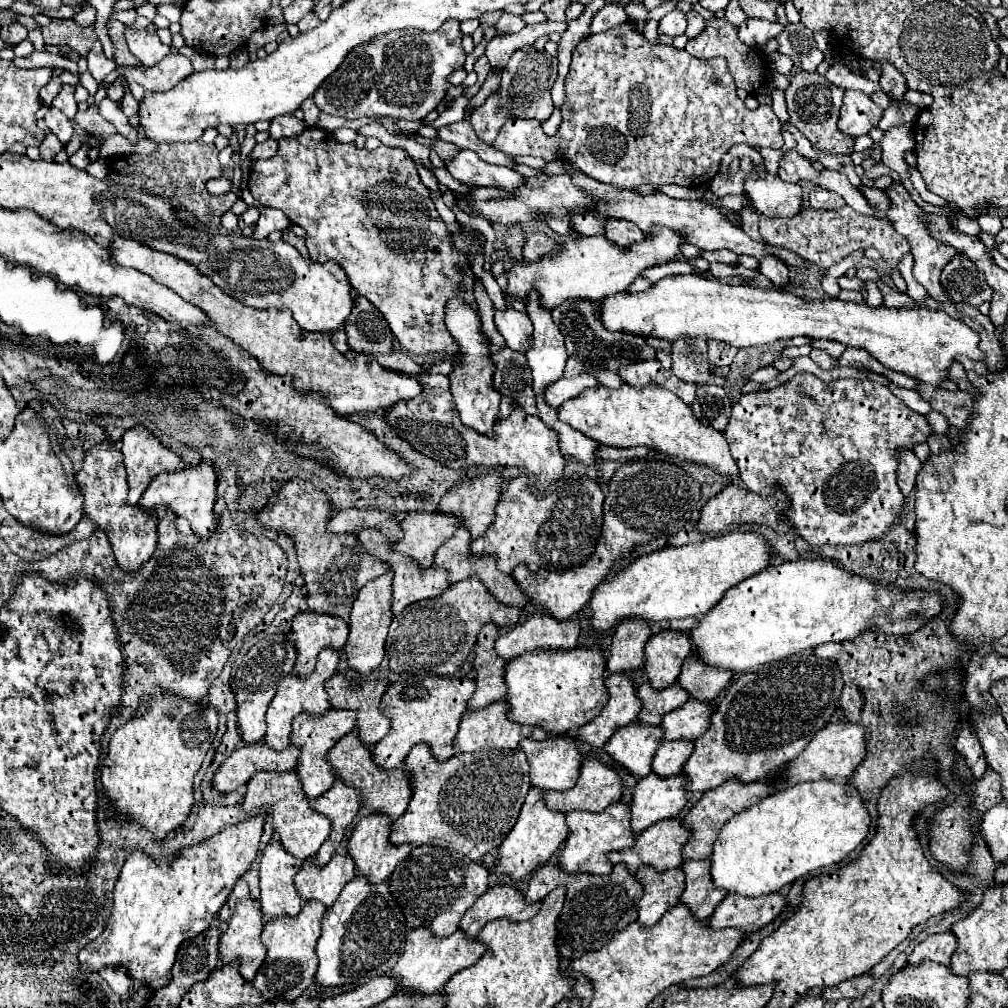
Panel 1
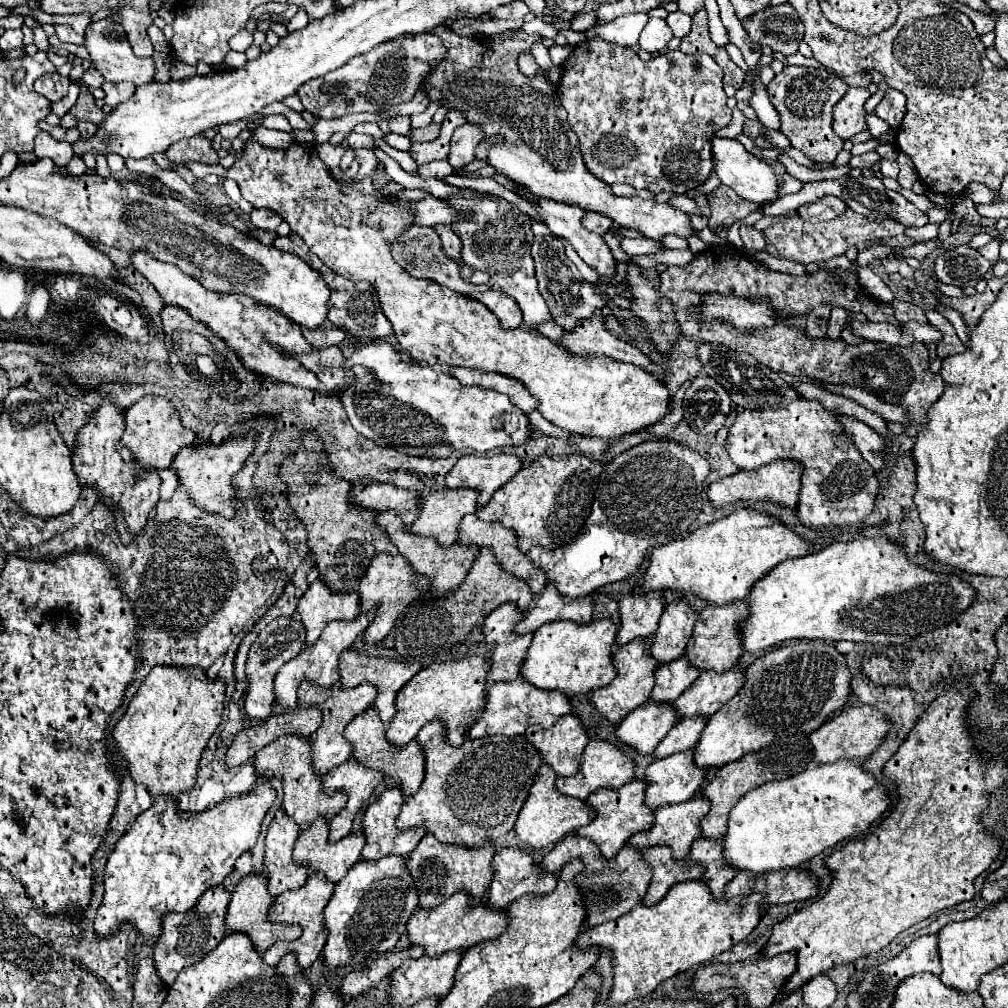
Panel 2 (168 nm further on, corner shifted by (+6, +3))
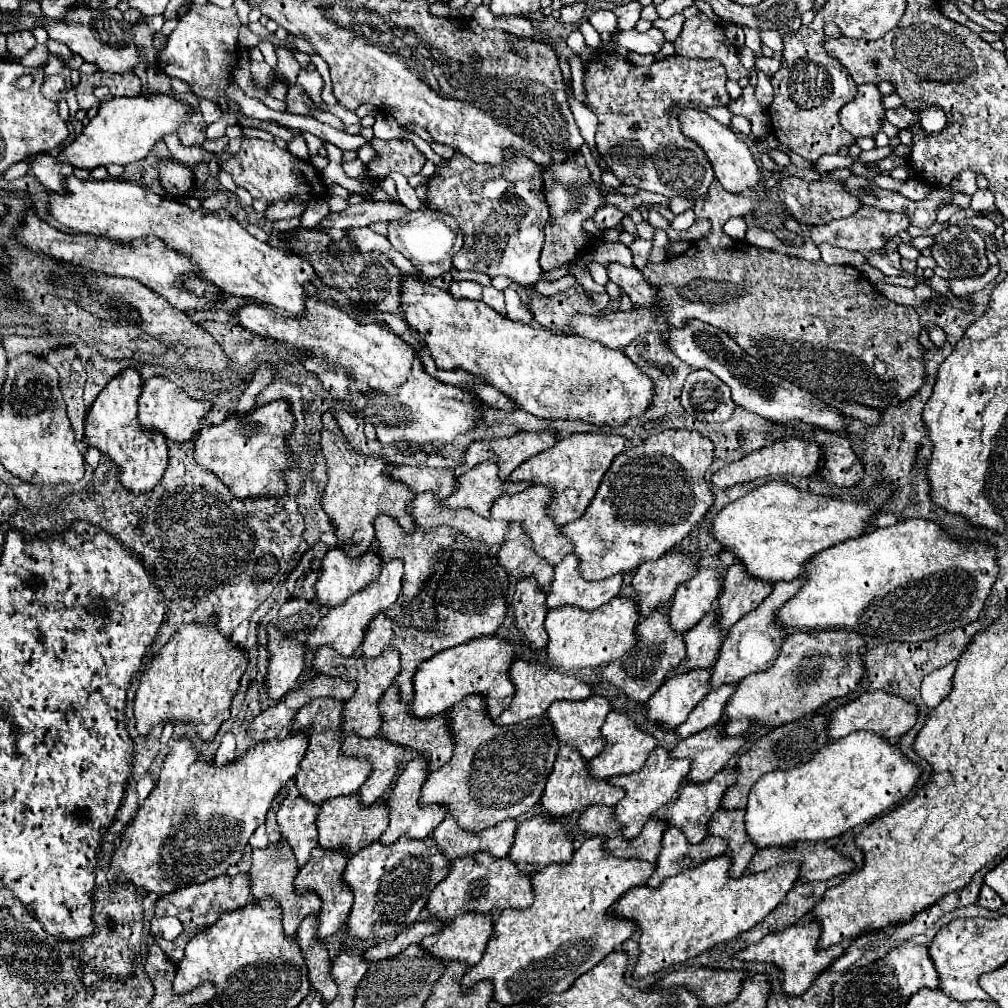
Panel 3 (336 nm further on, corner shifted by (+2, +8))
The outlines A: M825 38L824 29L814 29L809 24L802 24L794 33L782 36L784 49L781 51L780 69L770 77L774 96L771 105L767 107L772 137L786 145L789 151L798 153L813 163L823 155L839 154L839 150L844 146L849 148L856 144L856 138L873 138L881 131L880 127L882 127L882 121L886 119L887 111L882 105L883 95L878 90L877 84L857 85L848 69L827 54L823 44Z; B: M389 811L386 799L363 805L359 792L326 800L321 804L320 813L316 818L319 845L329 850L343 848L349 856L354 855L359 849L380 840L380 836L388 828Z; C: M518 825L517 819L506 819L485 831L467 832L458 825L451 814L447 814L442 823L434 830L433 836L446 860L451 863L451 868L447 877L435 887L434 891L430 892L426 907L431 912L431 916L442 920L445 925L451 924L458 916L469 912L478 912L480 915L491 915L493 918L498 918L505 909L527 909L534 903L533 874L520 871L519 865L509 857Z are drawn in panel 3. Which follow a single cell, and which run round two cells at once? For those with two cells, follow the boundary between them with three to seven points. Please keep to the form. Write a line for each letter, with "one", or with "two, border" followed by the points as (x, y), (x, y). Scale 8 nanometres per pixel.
A: two, border (857, 85), (855, 96), (838, 114), (839, 124), (855, 138)
B: one
C: two, border (508, 856), (498, 857), (487, 851), (476, 851), (469, 855), (460, 856), (451, 863)

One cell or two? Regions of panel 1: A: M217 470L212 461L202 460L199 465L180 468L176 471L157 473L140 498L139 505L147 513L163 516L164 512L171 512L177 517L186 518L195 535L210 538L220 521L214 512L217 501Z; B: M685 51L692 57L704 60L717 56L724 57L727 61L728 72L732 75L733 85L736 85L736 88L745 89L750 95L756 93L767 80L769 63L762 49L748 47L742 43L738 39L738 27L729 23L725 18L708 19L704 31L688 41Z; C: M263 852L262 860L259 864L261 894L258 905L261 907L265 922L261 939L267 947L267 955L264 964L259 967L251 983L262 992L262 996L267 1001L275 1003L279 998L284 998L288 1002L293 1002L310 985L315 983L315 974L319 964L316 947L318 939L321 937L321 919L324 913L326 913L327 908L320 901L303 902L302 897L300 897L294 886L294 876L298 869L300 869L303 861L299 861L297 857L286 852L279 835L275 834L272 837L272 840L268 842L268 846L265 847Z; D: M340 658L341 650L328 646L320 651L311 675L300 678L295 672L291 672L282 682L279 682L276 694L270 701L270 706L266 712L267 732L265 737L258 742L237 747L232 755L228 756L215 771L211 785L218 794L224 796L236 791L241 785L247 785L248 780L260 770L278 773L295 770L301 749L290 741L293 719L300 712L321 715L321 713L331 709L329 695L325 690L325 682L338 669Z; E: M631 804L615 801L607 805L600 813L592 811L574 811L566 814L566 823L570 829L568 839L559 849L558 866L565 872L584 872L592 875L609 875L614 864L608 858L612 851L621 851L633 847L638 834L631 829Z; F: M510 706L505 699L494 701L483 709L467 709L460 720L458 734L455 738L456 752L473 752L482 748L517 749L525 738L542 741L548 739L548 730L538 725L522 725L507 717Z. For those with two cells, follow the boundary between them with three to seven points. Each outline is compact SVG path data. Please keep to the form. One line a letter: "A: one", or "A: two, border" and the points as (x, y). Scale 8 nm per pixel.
A: one
B: one
C: two, border (303, 902), (299, 910), (292, 916), (281, 913), (265, 922)
D: two, border (263, 740), (276, 750), (287, 745), (290, 741)
E: one
F: one

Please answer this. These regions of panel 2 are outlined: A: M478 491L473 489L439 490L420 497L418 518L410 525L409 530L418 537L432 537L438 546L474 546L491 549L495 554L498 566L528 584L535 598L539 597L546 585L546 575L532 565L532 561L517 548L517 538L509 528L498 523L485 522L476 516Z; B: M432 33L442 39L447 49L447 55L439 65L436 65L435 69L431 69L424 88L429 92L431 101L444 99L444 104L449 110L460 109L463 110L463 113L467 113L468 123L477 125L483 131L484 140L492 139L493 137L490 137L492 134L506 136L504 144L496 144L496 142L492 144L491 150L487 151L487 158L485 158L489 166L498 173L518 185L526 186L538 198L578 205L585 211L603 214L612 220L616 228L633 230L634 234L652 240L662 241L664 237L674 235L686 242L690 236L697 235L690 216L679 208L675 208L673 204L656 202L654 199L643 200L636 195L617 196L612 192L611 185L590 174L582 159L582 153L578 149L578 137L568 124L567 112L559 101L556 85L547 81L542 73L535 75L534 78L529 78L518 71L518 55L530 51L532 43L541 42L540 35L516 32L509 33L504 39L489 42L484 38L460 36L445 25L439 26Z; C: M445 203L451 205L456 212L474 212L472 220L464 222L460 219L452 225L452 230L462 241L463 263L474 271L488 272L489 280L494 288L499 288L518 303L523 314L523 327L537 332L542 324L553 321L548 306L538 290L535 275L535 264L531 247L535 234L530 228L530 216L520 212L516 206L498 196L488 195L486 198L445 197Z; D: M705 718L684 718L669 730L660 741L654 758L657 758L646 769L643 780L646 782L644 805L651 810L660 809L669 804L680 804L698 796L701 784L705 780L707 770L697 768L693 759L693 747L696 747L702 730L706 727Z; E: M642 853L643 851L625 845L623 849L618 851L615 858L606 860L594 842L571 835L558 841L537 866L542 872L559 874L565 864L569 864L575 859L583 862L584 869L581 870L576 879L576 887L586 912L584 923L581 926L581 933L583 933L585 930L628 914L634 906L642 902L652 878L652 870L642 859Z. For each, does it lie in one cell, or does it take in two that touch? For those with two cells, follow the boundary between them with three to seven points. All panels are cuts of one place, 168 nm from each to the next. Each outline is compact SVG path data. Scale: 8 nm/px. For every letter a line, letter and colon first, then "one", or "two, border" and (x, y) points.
A: two, border (475, 513), (467, 513), (458, 523), (455, 544)
B: one
C: one
D: two, border (692, 750), (685, 749), (672, 753), (668, 757), (656, 759)
E: one

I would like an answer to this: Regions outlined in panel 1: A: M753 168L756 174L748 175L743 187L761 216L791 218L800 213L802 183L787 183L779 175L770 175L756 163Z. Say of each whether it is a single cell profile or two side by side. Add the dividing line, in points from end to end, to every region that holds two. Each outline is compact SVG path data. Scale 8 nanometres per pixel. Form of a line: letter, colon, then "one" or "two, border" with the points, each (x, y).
A: one

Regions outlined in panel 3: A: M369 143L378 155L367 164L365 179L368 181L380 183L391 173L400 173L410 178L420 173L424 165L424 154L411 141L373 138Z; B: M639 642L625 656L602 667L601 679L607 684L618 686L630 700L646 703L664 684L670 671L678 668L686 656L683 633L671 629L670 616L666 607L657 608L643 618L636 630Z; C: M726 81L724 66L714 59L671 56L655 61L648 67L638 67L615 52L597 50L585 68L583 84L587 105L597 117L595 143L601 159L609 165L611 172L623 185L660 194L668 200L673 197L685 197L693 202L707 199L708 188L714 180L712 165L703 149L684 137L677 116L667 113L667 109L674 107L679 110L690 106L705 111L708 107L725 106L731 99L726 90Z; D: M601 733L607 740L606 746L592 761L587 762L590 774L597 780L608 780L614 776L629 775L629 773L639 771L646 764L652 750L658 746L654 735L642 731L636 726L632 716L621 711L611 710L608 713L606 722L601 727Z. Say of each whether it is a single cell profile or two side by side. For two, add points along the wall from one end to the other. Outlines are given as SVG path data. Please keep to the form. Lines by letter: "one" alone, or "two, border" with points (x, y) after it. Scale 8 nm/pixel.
A: one
B: one
C: one
D: one

